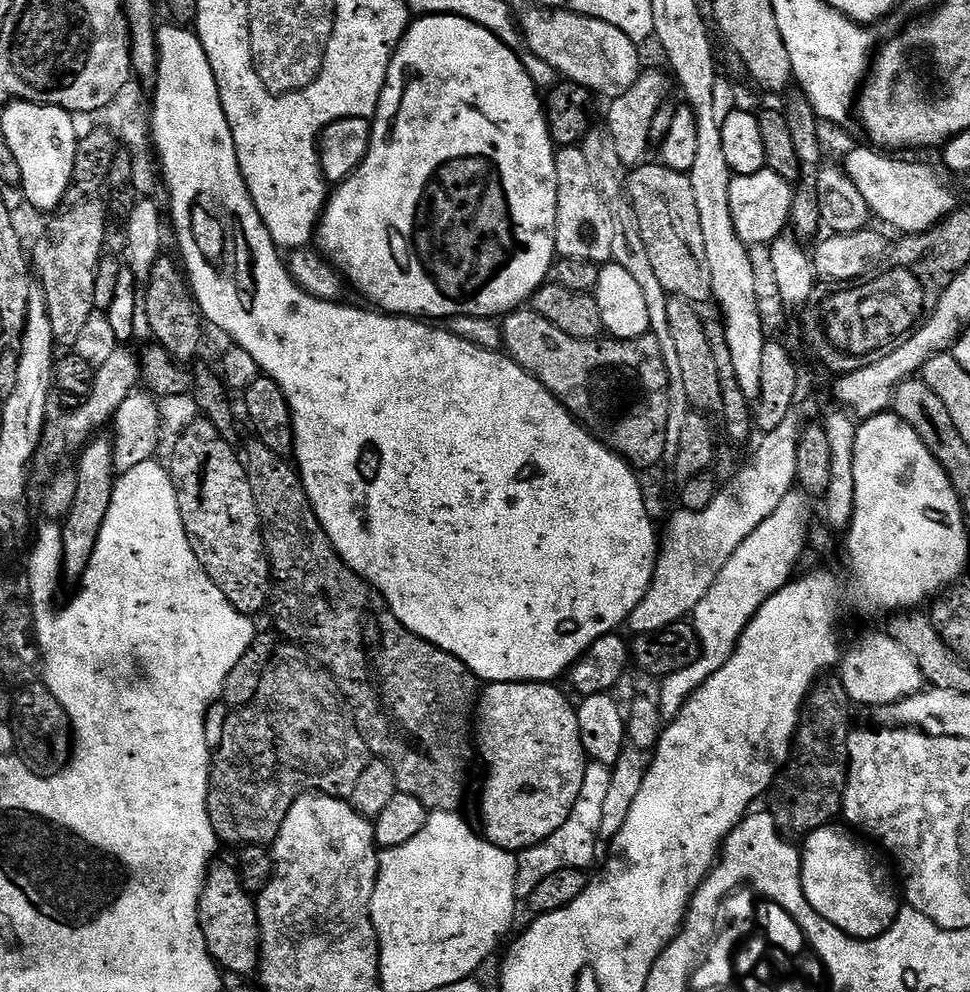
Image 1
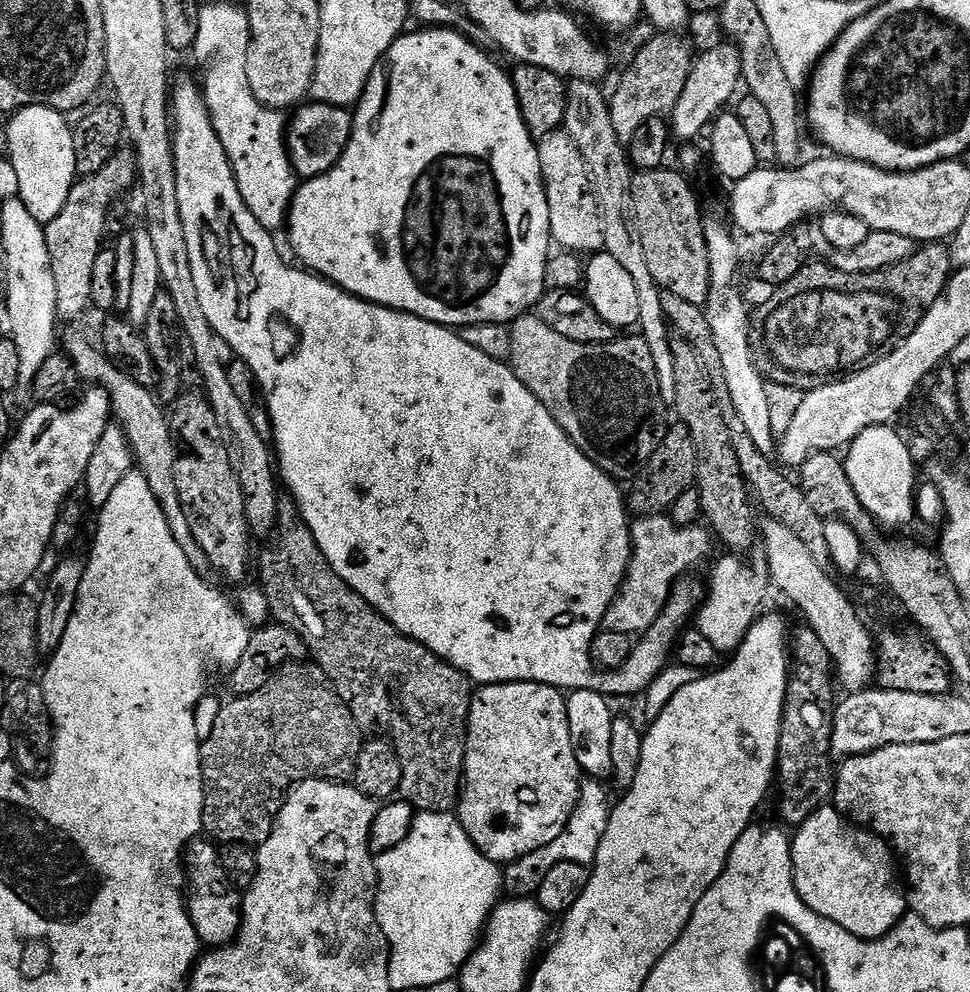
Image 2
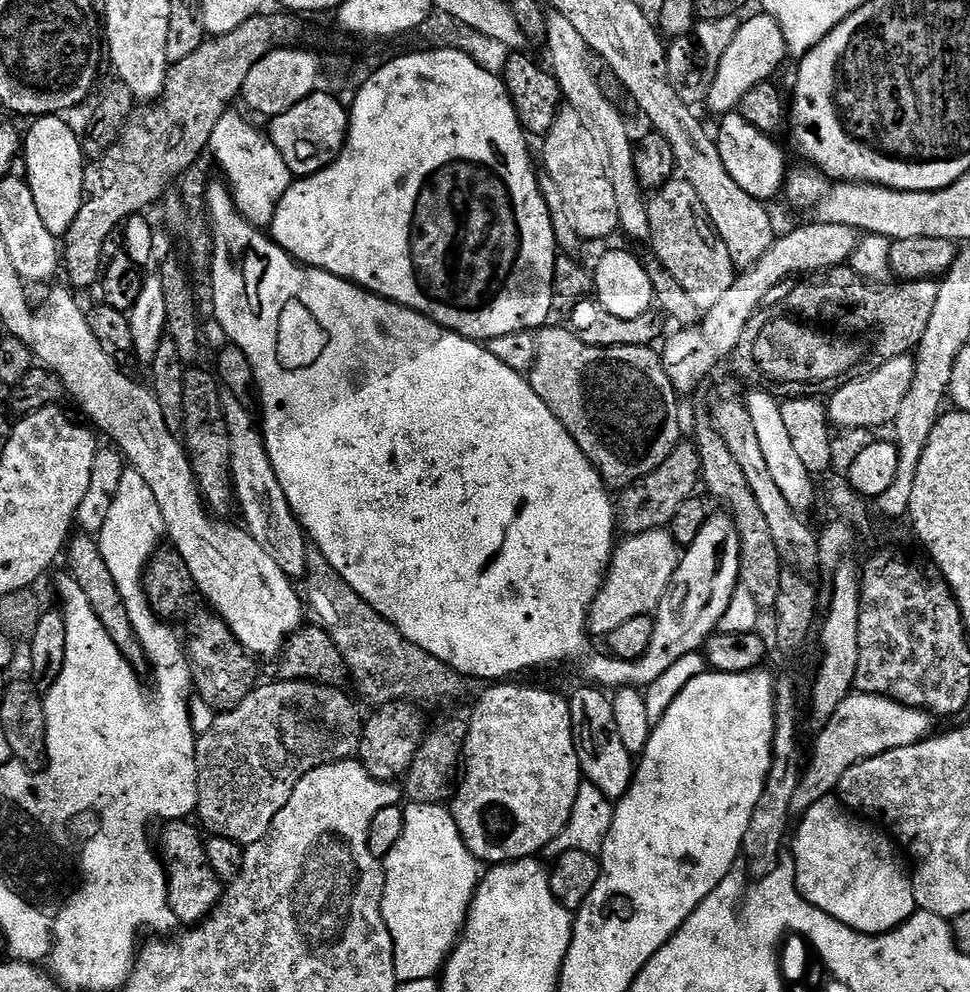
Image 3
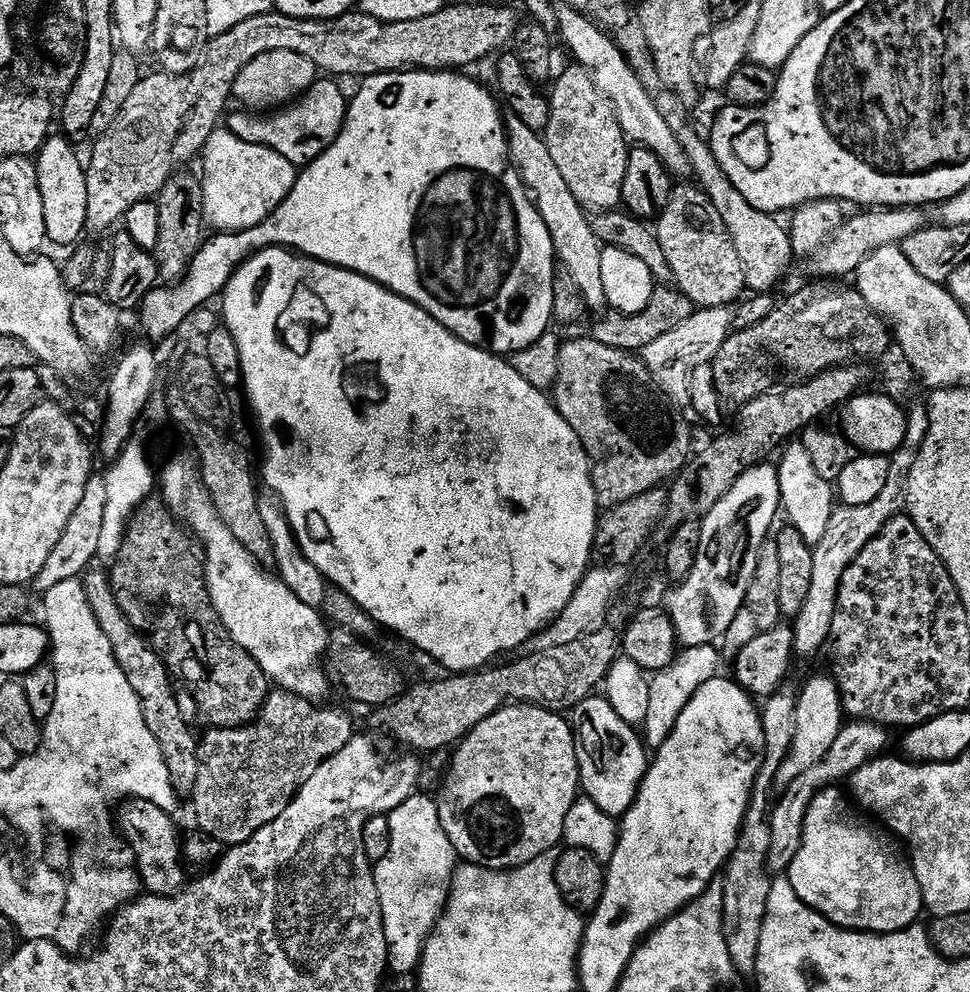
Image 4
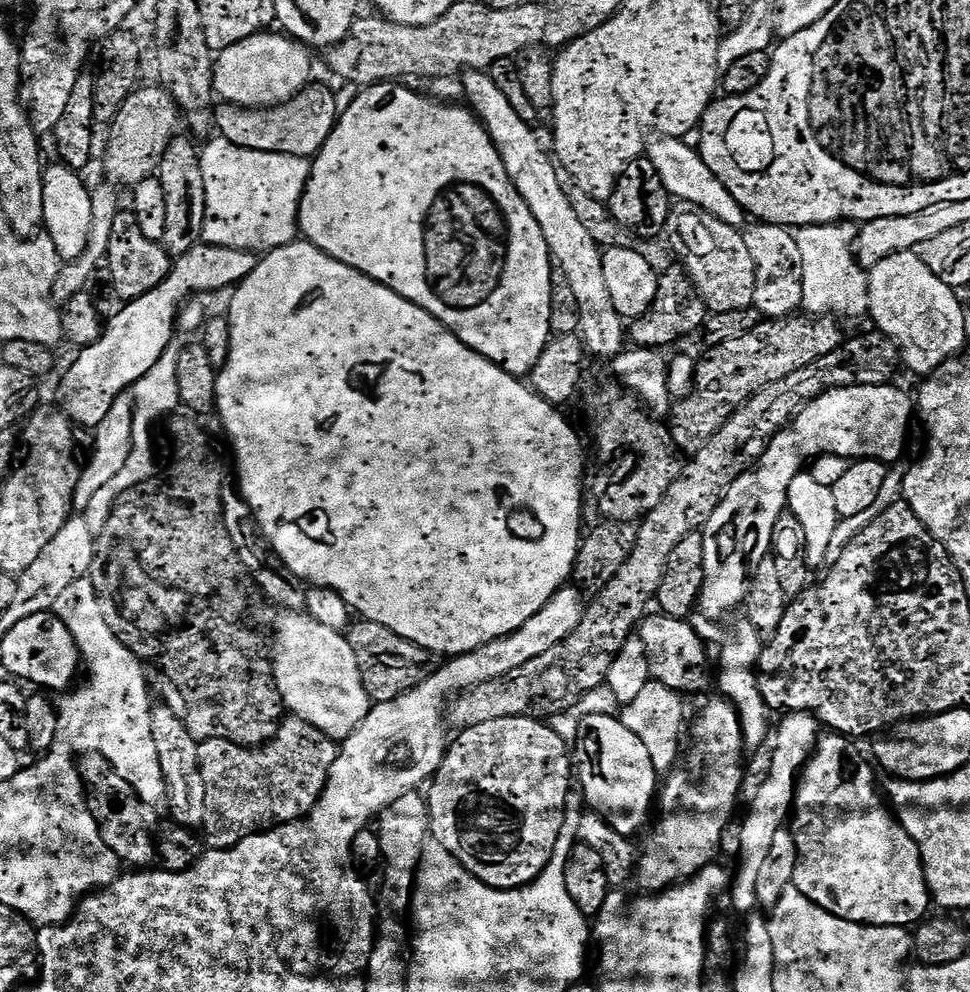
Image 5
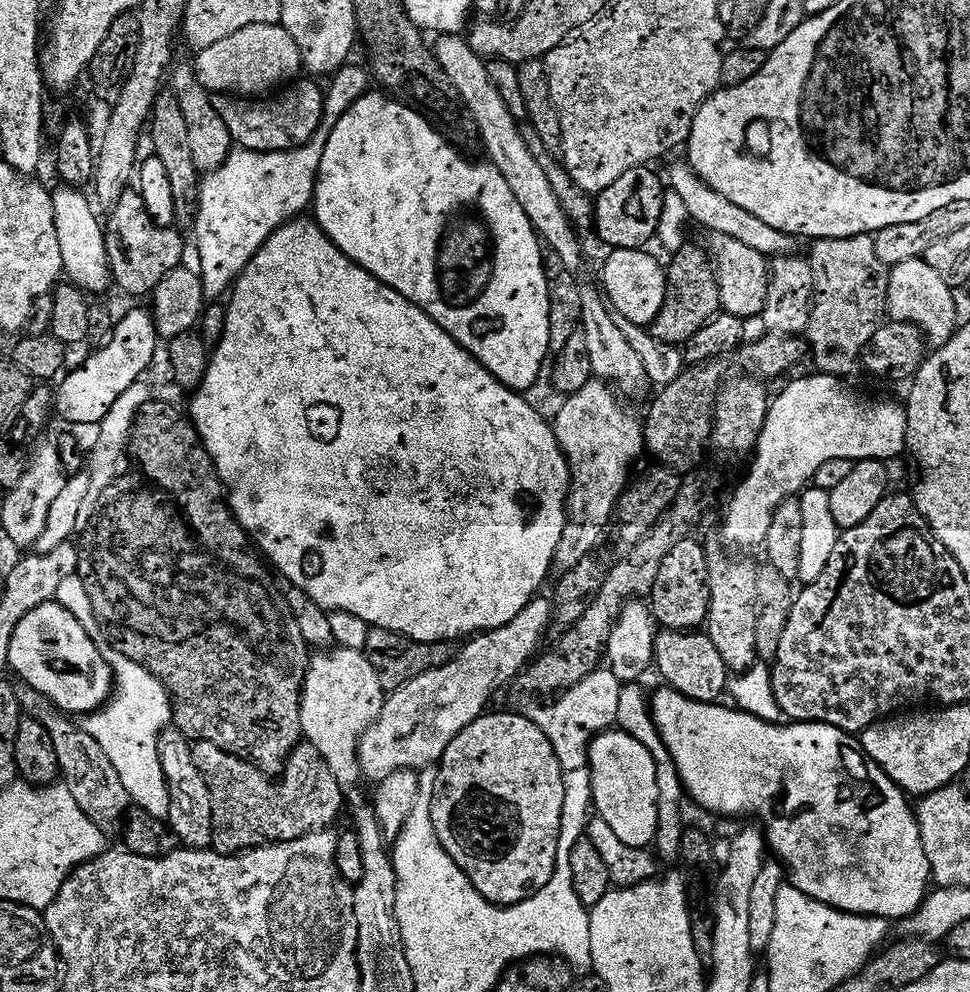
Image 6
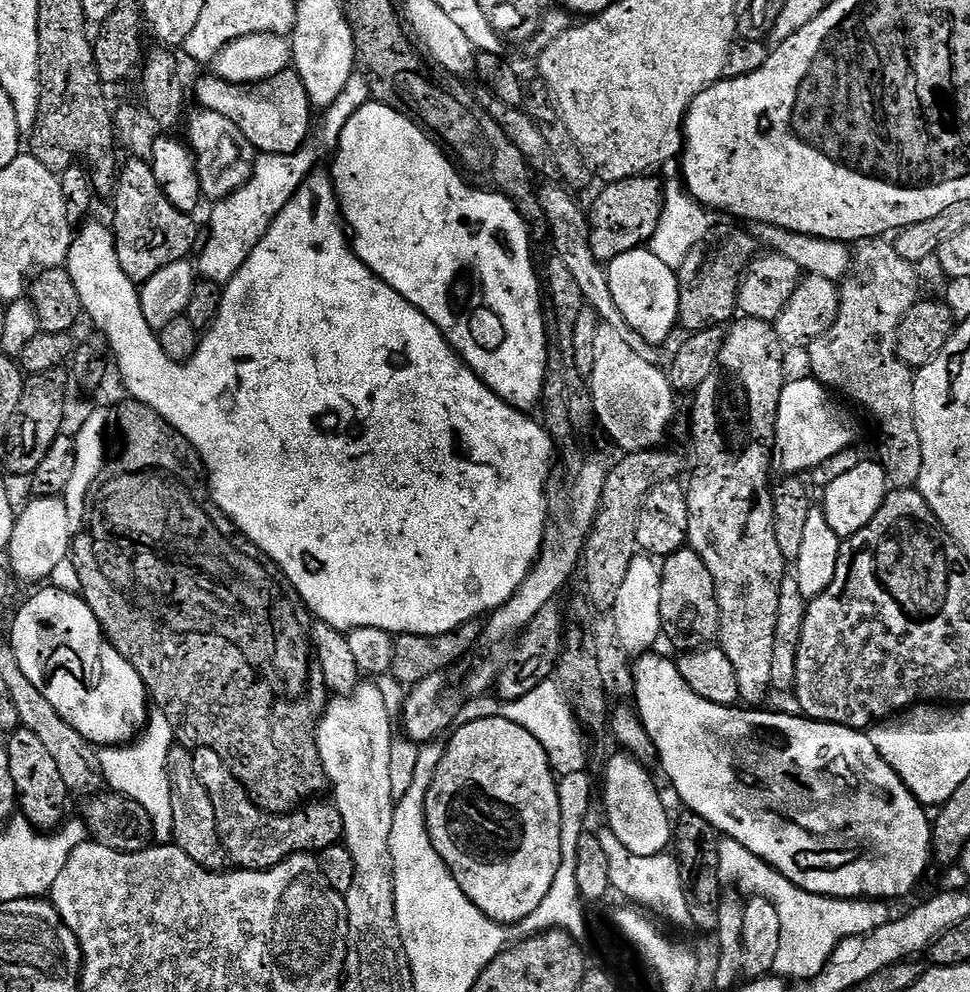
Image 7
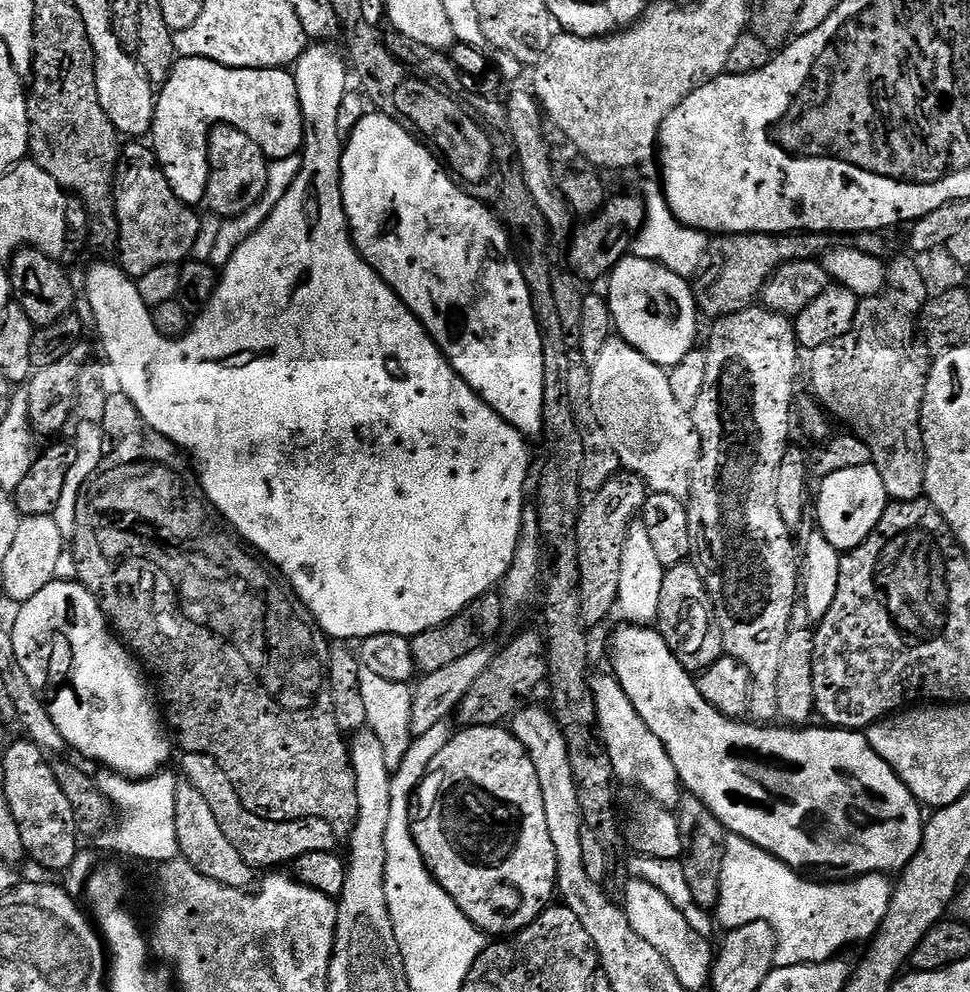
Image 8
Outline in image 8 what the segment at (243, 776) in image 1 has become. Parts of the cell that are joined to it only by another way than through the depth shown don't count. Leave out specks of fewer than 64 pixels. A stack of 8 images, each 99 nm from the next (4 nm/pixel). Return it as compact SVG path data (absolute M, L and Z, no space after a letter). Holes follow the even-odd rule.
M184 752L182 758L184 758L183 779L189 780L206 797L206 803L214 813L214 818L218 818L218 826L222 826L222 834L226 834L226 838L230 838L230 846L234 846L234 850L238 850L238 854L242 854L242 858L246 858L246 862L251 864L253 869L268 868L264 870L272 870L275 869L272 868L275 864L291 865L299 856L315 852L337 851L338 837L325 820L319 820L313 816L305 820L267 820L262 818L250 810L246 810L242 798L236 793L236 788L230 782L226 770L222 770L222 766L218 766L218 762L214 758L210 758L204 752Z

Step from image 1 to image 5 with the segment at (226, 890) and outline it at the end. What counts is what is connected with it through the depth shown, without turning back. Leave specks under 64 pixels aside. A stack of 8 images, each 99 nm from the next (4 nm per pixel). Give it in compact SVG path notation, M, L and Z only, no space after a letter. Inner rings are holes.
M85 752L79 757L80 780L84 783L84 794L88 798L88 809L102 834L102 842L114 850L121 865L132 870L144 870L158 860L157 809L145 800L114 770L111 762L101 752Z

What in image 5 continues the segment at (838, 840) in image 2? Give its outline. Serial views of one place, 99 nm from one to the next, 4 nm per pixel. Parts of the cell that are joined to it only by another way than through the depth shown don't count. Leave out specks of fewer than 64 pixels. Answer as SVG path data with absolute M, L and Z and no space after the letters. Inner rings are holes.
M839 734L821 735L815 752L804 765L796 785L794 811L790 816L790 831L800 859L792 883L799 892L806 894L806 898L810 898L810 902L843 920L899 928L919 925L929 915L930 905L924 859L914 838L906 834L893 809L886 803L881 789L880 792L876 789L877 769L867 755L864 757L860 753L856 744L859 743L855 739Z

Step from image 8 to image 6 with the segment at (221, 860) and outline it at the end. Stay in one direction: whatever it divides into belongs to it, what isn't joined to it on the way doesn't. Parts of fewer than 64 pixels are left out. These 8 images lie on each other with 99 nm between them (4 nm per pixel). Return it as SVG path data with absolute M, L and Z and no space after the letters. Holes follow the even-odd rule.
M175 726L163 730L158 738L158 758L161 759L162 774L168 783L170 808L166 823L176 835L177 841L188 850L212 848L212 807L210 790L206 790L206 778L194 766L193 741L187 740Z

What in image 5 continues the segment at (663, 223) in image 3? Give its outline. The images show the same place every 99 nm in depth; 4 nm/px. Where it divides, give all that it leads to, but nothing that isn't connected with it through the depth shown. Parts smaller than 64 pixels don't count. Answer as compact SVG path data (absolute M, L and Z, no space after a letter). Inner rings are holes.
M676 202L668 214L667 236L709 313L753 307L756 267L741 229L718 222L718 218L699 211L692 204Z

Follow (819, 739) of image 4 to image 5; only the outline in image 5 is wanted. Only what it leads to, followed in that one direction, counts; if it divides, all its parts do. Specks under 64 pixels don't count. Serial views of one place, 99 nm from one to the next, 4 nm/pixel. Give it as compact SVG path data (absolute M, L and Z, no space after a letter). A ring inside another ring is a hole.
M790 712L781 720L784 721L780 725L777 723L774 728L776 745L772 748L772 761L768 764L768 773L765 774L764 781L757 786L756 793L748 804L748 813L740 824L740 865L737 866L736 877L732 880L732 904L738 911L744 912L743 914L751 913L757 907L756 891L761 867L770 850L774 834L778 834L778 830L789 823L796 801L796 785L804 771L804 765L808 763L809 756L815 752L816 742L822 735L822 725L811 712Z

